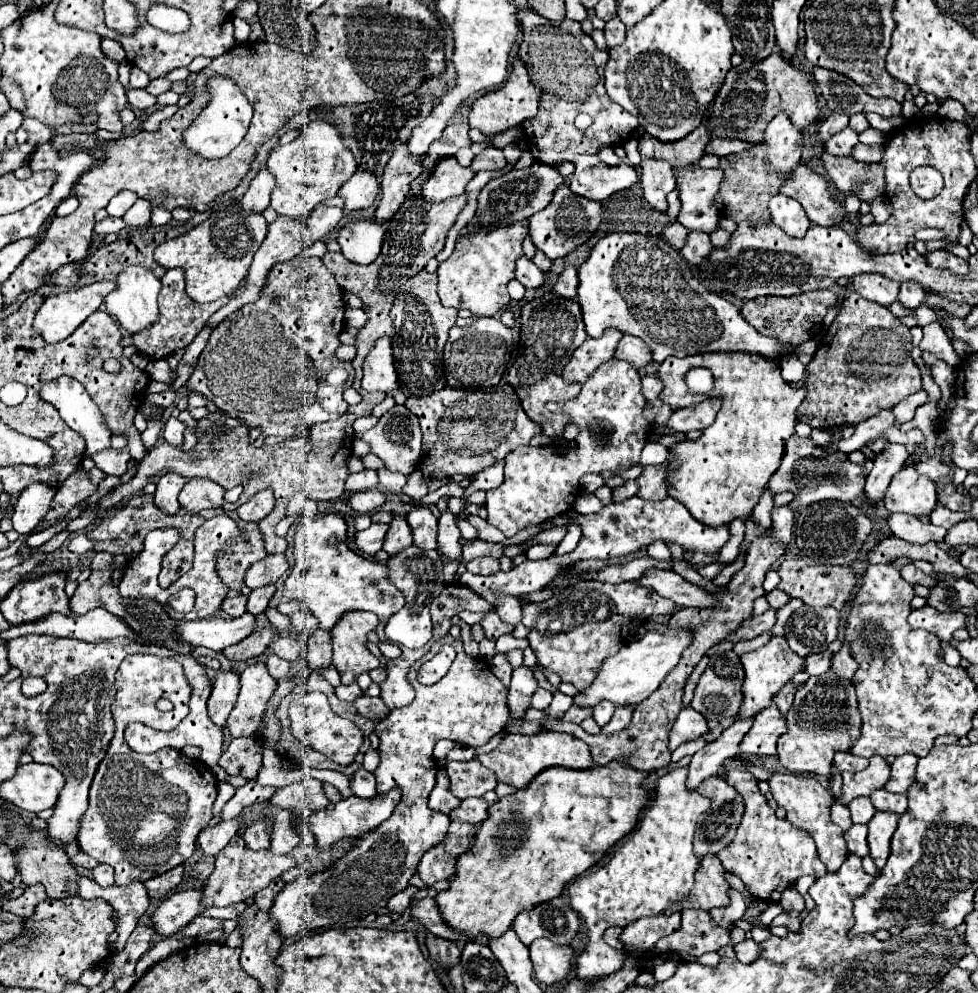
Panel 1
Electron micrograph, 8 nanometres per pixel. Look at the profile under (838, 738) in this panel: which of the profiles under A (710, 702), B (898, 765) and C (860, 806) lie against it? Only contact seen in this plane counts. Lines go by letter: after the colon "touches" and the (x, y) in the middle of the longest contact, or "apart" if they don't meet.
A: apart
B: apart
C: apart

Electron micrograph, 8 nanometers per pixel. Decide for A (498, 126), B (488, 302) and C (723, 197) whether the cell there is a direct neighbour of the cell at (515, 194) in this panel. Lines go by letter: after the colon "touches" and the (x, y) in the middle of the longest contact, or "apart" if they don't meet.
A: apart
B: touches (500, 223)
C: apart

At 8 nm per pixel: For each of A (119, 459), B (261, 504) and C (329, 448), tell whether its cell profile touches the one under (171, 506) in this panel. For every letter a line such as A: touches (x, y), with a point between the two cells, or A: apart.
A: apart
B: apart
C: touches (179, 474)

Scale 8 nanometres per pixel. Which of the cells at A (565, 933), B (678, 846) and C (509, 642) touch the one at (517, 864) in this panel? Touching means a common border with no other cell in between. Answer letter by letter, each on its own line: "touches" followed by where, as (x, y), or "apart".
A: touches (533, 908)
B: touches (635, 824)
C: apart

